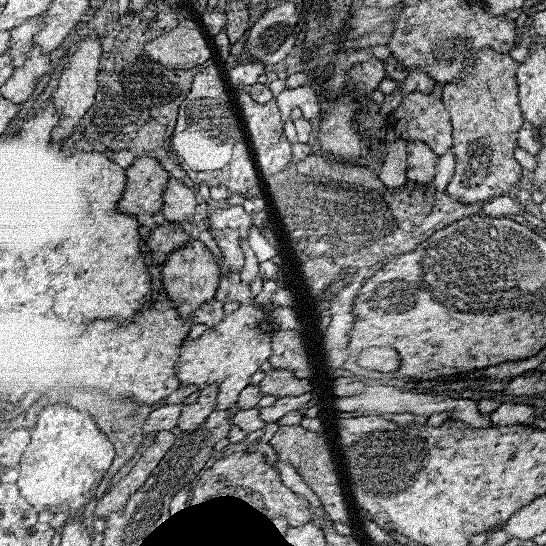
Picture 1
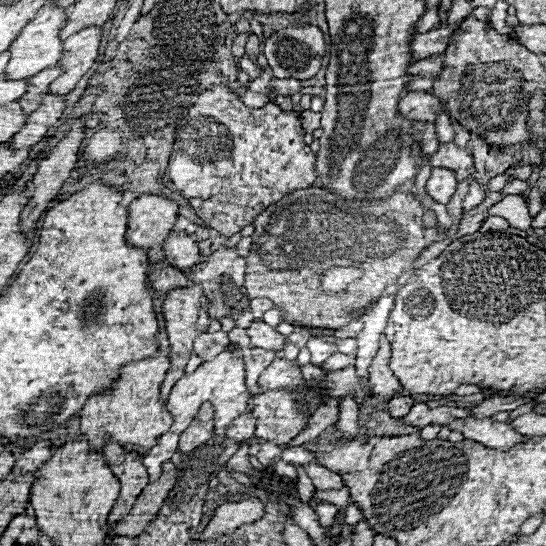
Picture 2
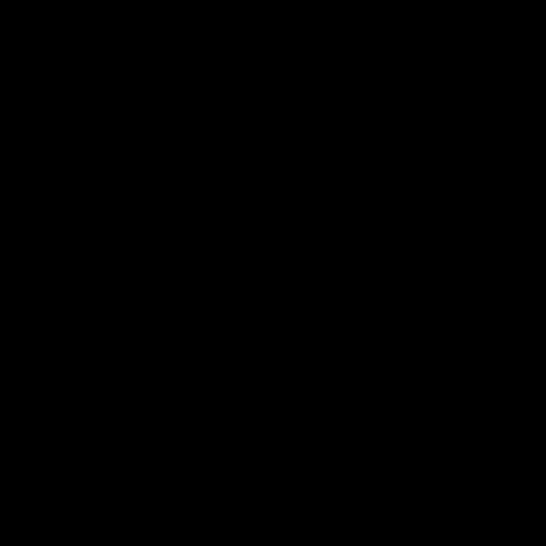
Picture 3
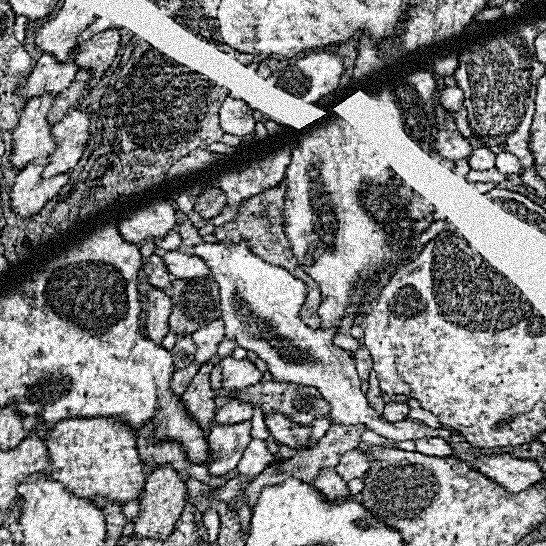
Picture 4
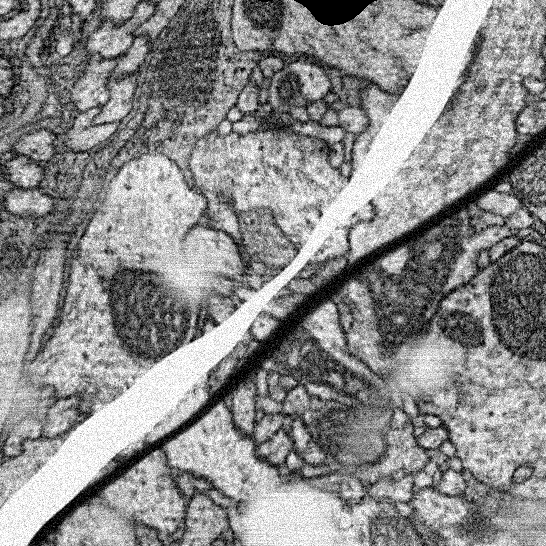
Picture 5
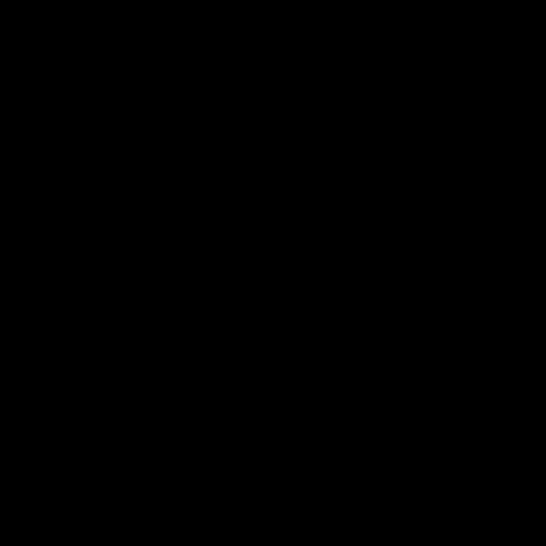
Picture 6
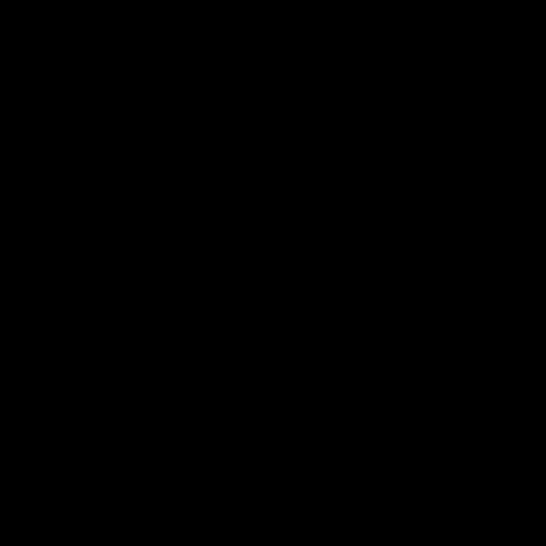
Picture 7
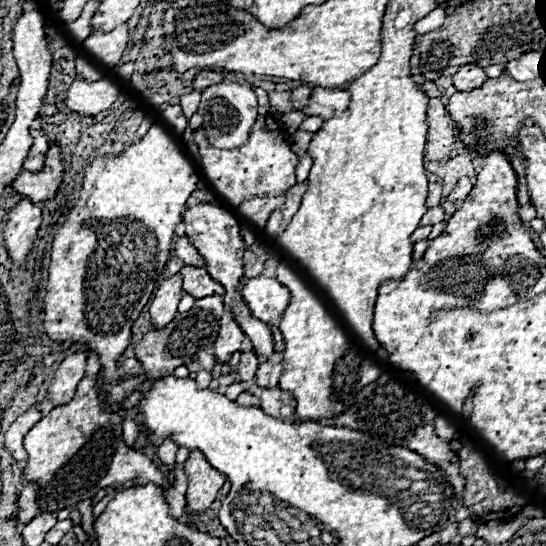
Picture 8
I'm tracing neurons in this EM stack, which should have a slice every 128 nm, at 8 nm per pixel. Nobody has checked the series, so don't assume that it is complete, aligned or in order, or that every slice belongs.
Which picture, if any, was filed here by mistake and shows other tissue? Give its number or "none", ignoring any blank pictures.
none

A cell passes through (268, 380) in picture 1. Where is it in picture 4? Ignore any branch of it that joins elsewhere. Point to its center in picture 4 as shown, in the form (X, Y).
(303, 404)

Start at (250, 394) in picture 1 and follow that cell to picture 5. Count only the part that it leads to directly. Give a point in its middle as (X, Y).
(265, 430)

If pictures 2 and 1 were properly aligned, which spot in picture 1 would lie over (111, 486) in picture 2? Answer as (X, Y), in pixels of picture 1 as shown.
(104, 460)

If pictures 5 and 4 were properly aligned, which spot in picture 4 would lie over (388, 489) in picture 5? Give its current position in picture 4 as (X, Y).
(363, 461)

